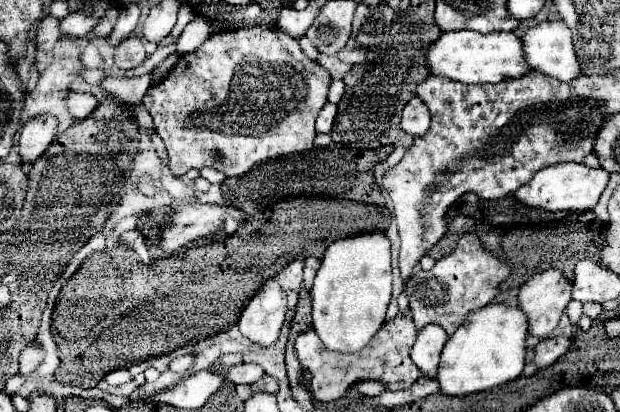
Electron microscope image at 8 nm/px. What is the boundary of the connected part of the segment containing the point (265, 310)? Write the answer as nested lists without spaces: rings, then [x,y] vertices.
[[[270,279],[244,307],[238,319],[238,329],[252,343],[260,347],[272,347],[274,341],[278,341],[280,337],[286,313],[286,291],[276,279]]]

